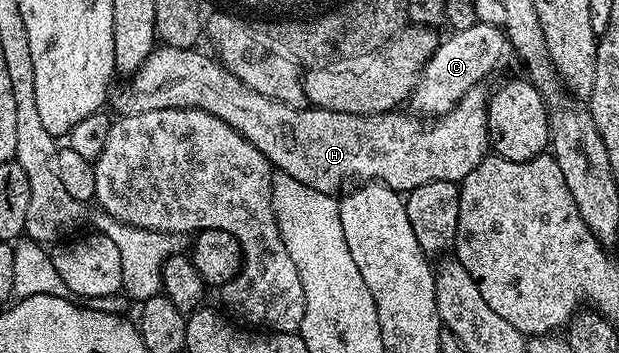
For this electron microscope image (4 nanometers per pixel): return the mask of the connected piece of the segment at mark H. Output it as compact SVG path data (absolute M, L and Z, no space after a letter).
M154 48L153 54L143 63L143 67L132 74L129 90L125 93L126 114L155 113L174 109L202 109L227 123L235 131L239 131L258 151L265 156L269 164L279 173L291 175L291 179L299 179L307 187L320 193L336 194L337 188L344 181L368 183L380 181L382 185L391 187L396 193L408 195L415 187L423 187L423 183L432 181L461 182L468 173L475 171L480 161L485 160L490 152L489 132L487 131L487 93L478 87L467 91L467 95L450 112L444 123L430 133L417 133L417 125L408 121L401 111L372 113L370 117L362 117L356 113L336 113L330 109L316 107L298 107L282 101L271 99L267 95L259 95L247 87L235 75L231 75L221 64L208 53L200 53L200 48L170 49Z

